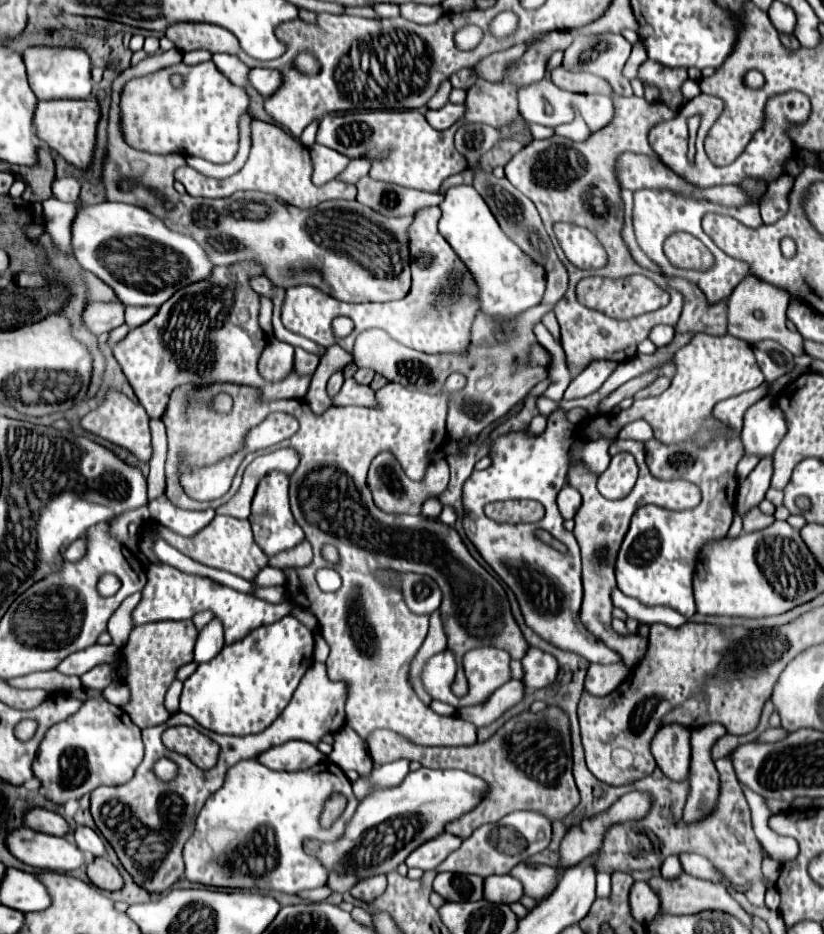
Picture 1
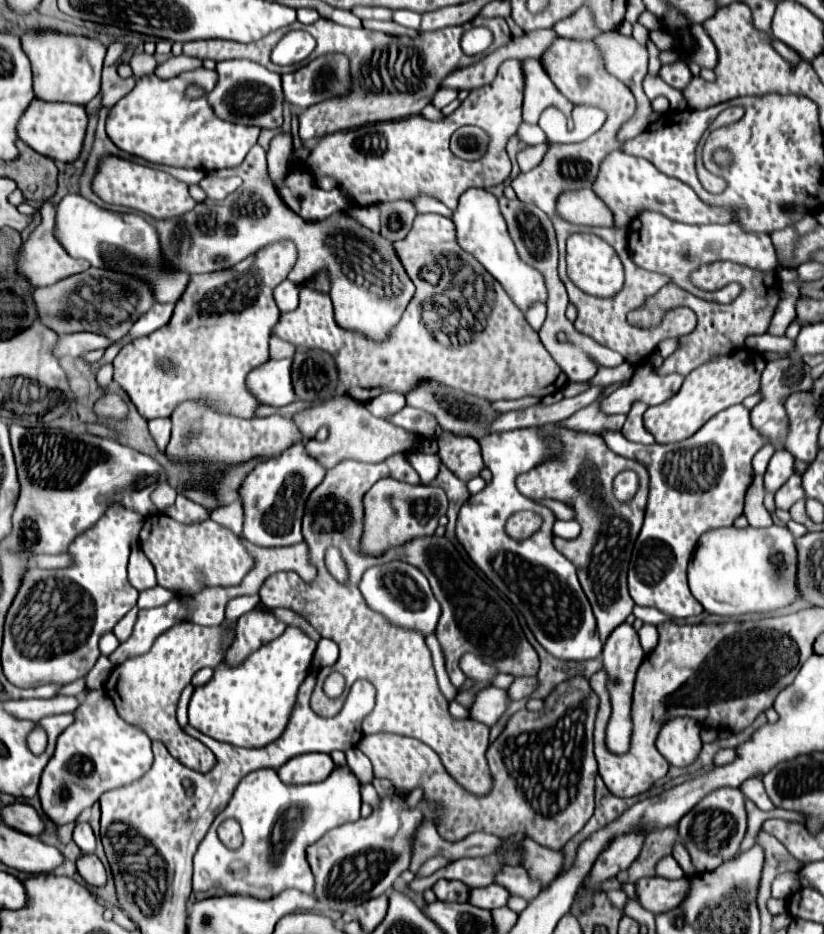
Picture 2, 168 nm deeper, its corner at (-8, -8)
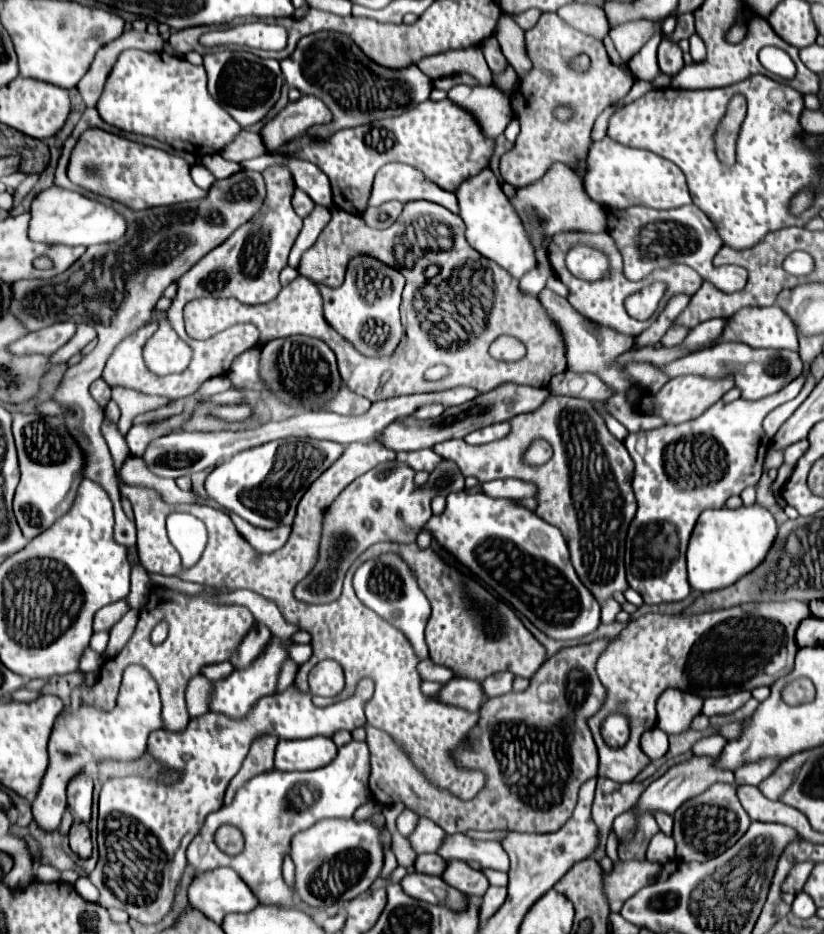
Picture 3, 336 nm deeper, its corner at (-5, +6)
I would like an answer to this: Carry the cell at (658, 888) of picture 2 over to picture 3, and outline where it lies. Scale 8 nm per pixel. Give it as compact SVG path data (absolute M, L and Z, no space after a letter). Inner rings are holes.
M616 861L612 871L602 875L604 881L604 895L608 899L610 911L618 913L626 899L638 893L642 887L654 881L660 873L658 863L650 861Z

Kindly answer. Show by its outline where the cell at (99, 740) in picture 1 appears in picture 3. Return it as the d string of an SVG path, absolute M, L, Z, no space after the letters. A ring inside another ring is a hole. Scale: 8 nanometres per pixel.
M134 665L127 667L123 673L118 701L112 711L106 713L90 709L88 705L82 703L78 705L78 709L72 707L72 711L74 713L70 713L68 721L64 715L60 715L54 725L48 745L50 769L46 771L42 787L32 801L34 821L44 831L58 829L62 813L66 809L66 785L70 777L74 777L74 773L78 773L86 763L98 763L102 759L116 759L116 761L138 759L146 749L148 735L164 727L160 717L158 685L154 677L148 673L148 669Z

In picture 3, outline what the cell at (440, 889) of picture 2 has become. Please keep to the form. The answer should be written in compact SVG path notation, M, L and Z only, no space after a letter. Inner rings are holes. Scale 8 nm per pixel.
M424 853L418 855L414 861L414 869L418 873L428 873L428 875L438 875L446 869L446 861L442 857L438 857L436 853Z

